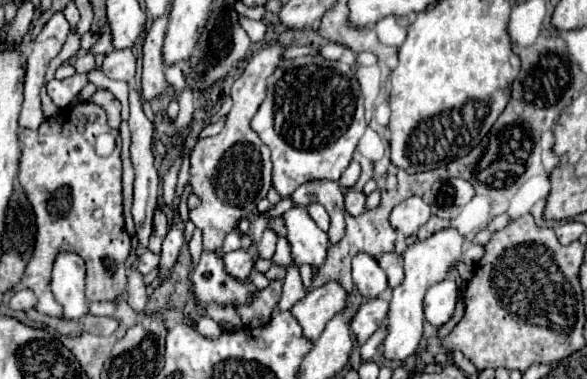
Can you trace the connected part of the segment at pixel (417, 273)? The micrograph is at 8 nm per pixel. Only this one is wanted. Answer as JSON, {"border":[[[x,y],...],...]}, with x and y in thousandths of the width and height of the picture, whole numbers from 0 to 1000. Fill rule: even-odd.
{"border":[[[756,602],[750,612],[739,612],[733,628],[716,633],[692,654],[688,665],[688,744],[671,760],[668,792],[664,792],[664,844],[661,844],[661,887],[651,908],[651,934],[661,950],[692,950],[705,934],[712,918],[712,902],[719,892],[719,850],[722,850],[722,776],[739,749],[753,744],[767,707],[773,707],[784,691],[787,675],[787,644],[790,623],[777,602]]]}

